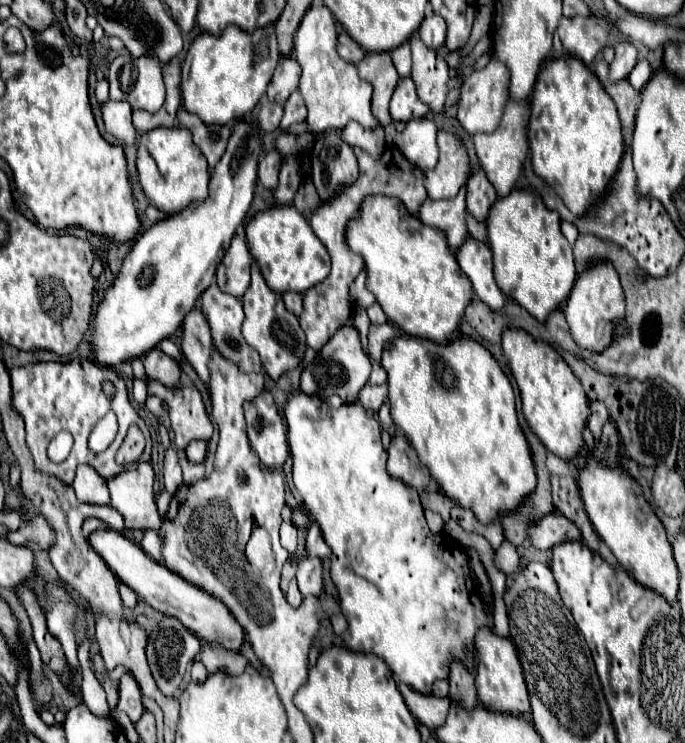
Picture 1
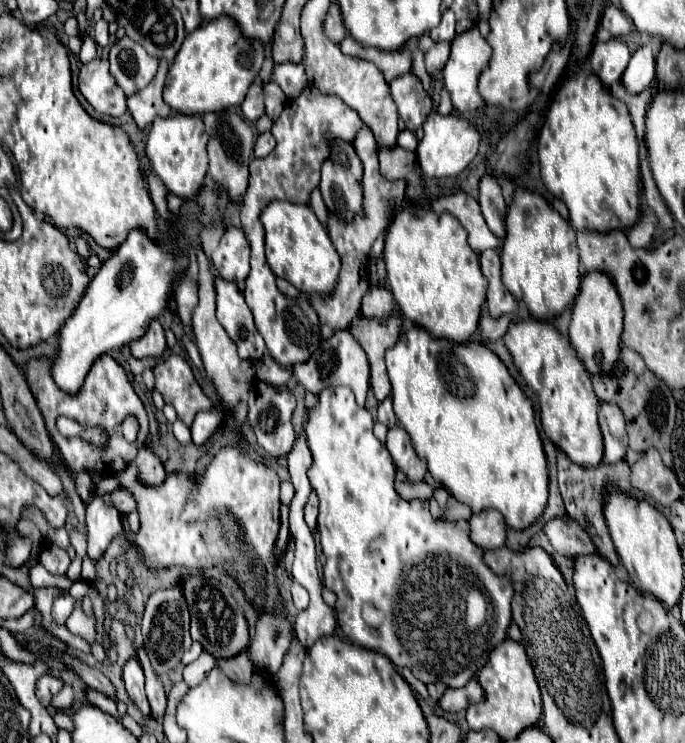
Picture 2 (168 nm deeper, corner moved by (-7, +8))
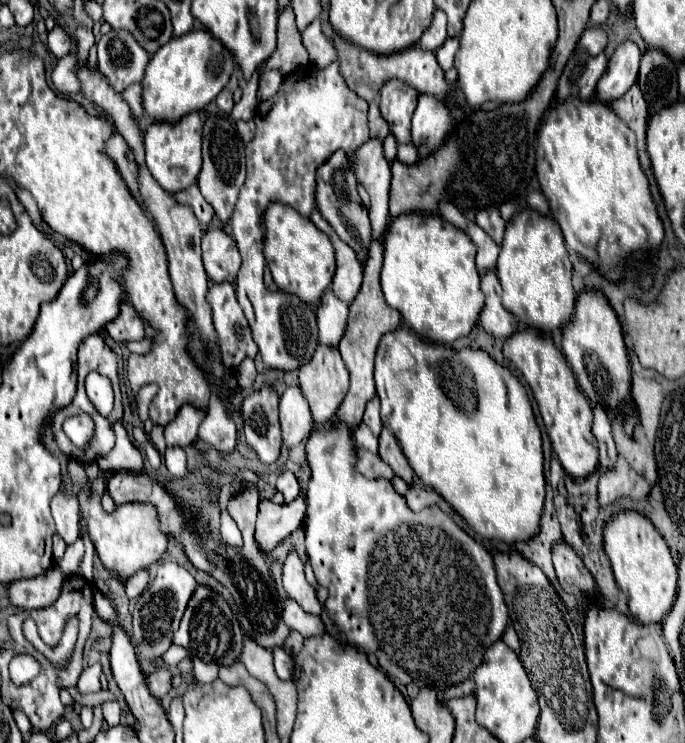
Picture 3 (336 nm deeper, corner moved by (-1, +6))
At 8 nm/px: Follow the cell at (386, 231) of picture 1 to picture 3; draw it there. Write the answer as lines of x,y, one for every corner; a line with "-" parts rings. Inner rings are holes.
402,214
390,222
384,236
384,298
430,344
452,344
462,336
470,336
484,308
474,256
476,244
444,218
432,214

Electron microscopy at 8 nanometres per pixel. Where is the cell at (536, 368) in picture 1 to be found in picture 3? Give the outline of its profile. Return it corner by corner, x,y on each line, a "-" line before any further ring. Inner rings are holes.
534,330
516,332
506,338
504,356
522,372
524,380
528,382
538,402
538,410
552,442
552,450
566,474
578,480
594,474
598,466
598,446
592,434
592,408
588,400
580,394
576,378
566,364
562,352
556,350
552,338

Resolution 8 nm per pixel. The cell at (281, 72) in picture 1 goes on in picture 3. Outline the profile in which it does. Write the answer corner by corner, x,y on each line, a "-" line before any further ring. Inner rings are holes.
262,70
260,80
258,80
258,100
268,100
276,94
278,86
282,84
284,76
280,70

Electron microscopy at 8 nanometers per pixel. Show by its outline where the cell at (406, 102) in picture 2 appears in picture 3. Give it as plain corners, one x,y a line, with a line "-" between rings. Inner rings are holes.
398,78
384,82
380,88
380,114
388,122
398,144
412,144
410,120
416,108
418,92

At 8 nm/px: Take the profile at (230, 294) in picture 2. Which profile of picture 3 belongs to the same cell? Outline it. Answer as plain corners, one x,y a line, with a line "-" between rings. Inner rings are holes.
230,282
212,284
208,292
208,302
212,308
214,328
220,340
222,364
230,370
238,368
244,358
254,358
258,346
252,340
248,320
236,302
236,292

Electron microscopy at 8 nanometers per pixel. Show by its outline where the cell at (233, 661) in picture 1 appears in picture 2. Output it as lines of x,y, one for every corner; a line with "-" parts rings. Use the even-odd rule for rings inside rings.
246,652
236,654
234,658
222,658
222,662
218,662
218,668
220,668
230,680
240,682
240,684
250,682
250,678
252,678
252,674
254,674
254,666
252,666
252,662
250,662
250,658
248,658

